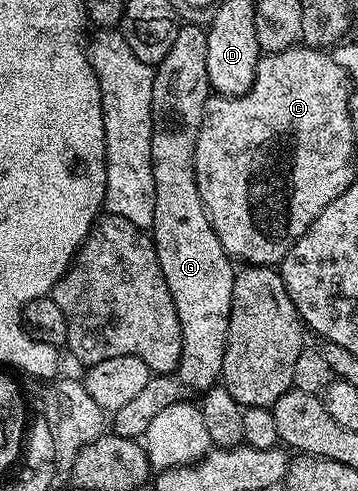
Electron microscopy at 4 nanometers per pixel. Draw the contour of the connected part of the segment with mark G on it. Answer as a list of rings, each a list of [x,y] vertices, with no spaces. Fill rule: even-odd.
[[[181,23],[178,34],[174,38],[174,46],[170,46],[170,54],[166,54],[166,58],[162,58],[162,62],[154,68],[156,77],[152,95],[152,141],[150,142],[154,170],[154,222],[150,235],[152,241],[156,243],[158,262],[162,266],[162,274],[170,290],[170,298],[174,298],[174,310],[178,310],[178,322],[182,326],[182,358],[176,371],[169,372],[167,376],[156,376],[132,401],[126,402],[126,406],[117,410],[114,414],[114,420],[116,420],[114,432],[117,436],[143,437],[146,426],[150,426],[150,418],[154,418],[158,410],[171,404],[191,401],[207,392],[220,380],[232,305],[230,294],[234,290],[236,272],[234,267],[232,268],[233,261],[227,250],[222,246],[222,242],[218,242],[218,234],[212,228],[212,220],[198,194],[196,181],[194,154],[198,142],[198,130],[202,126],[204,117],[204,107],[210,95],[206,74],[207,41],[207,31],[201,25]]]

